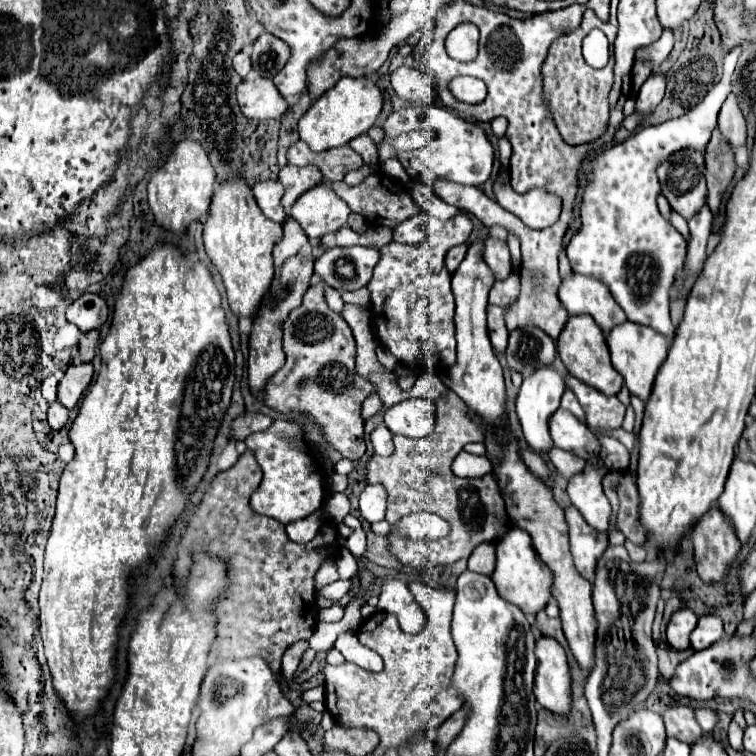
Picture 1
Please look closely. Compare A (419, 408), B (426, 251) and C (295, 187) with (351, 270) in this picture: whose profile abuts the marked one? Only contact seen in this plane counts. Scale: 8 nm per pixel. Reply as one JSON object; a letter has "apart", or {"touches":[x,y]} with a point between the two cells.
{"A":"apart","B":{"touches":[373,268]},"C":"apart"}

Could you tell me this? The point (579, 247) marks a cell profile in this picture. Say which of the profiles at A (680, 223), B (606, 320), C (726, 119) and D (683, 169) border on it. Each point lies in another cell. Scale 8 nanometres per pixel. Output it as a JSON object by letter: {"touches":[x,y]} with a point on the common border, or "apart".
{"A":{"touches":[677,230]},"B":{"touches":[607,287]},"C":{"touches":[720,109]},"D":{"touches":[656,169]}}

